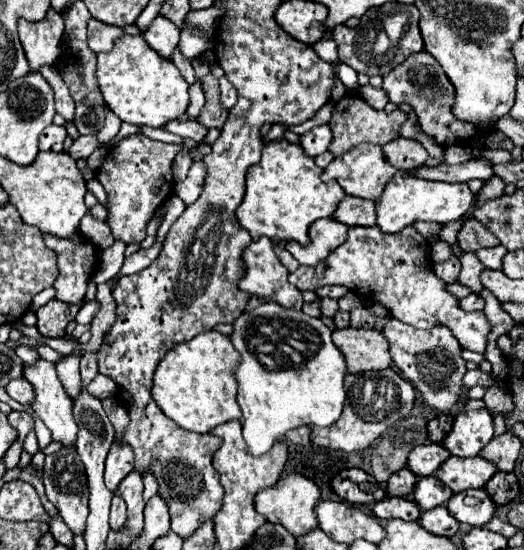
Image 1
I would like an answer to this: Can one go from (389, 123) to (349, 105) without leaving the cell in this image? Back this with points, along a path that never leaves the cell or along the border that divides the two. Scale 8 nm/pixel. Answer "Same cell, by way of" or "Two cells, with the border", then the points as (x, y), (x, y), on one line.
Same cell, by way of (369, 115)

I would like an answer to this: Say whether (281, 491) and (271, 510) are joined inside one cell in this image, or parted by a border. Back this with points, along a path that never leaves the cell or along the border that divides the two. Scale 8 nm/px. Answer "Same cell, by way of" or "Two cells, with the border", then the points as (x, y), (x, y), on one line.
Same cell, by way of (279, 502)

